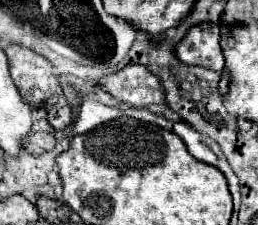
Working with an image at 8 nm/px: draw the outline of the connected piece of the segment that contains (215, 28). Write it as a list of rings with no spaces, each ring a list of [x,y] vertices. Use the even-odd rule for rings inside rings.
[[[221,21],[217,23],[197,23],[187,29],[183,39],[175,45],[173,53],[177,61],[185,65],[199,65],[199,67],[215,67],[215,71],[223,71],[225,61],[223,61],[223,51],[219,45],[221,33],[229,33],[235,25],[223,25]]]

